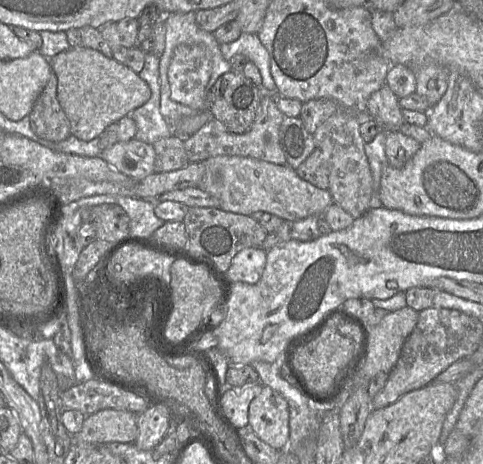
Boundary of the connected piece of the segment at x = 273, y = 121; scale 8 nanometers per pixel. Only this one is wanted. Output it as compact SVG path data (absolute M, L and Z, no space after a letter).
M271 97L261 98L256 119L250 130L243 134L236 134L226 130L218 120L211 118L195 134L184 140L189 163L203 162L216 156L251 157L277 165L285 165L286 157L280 144L280 126L285 115L277 108Z

